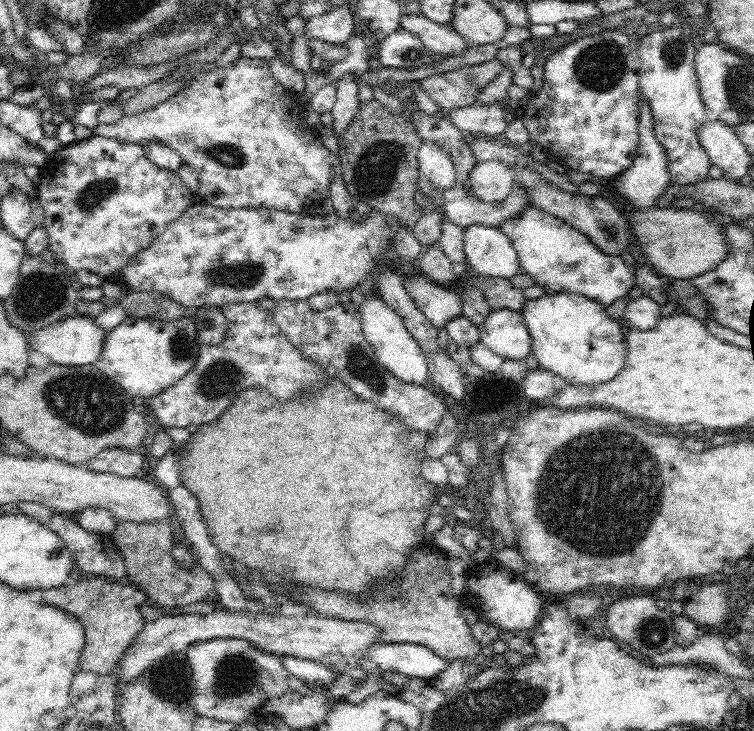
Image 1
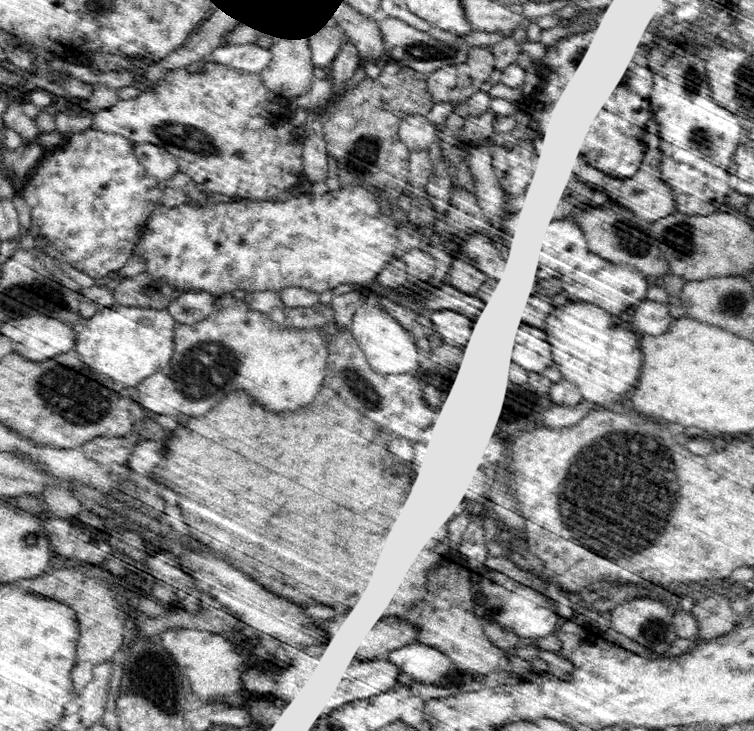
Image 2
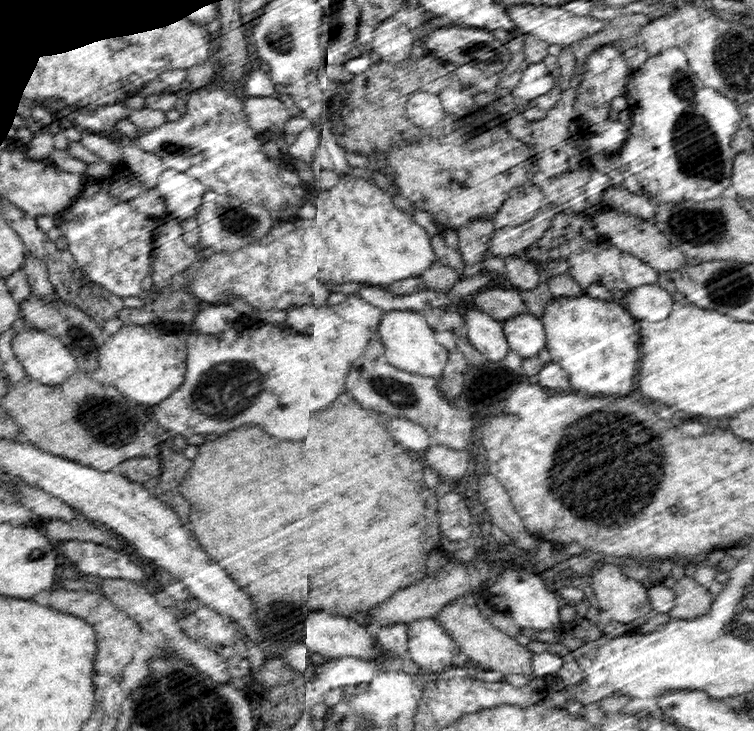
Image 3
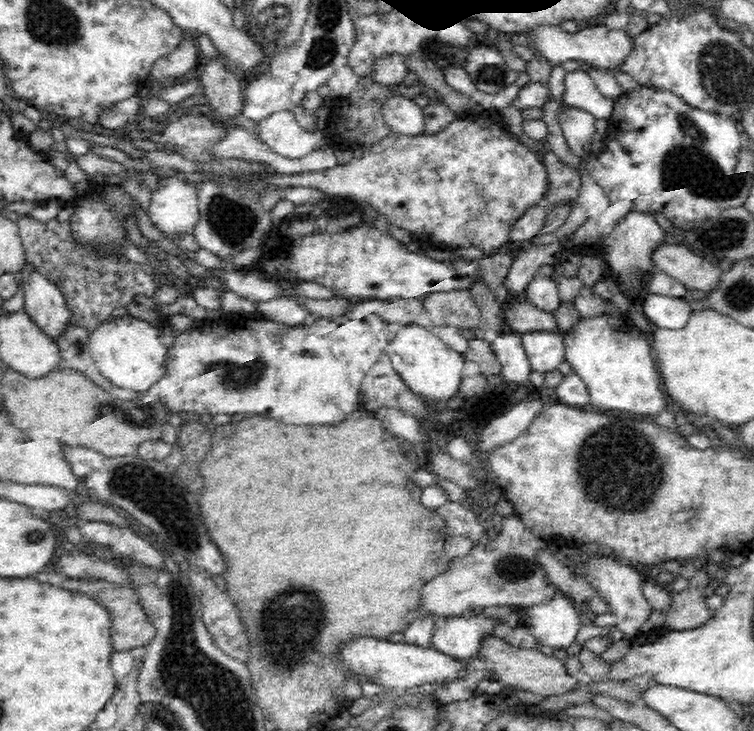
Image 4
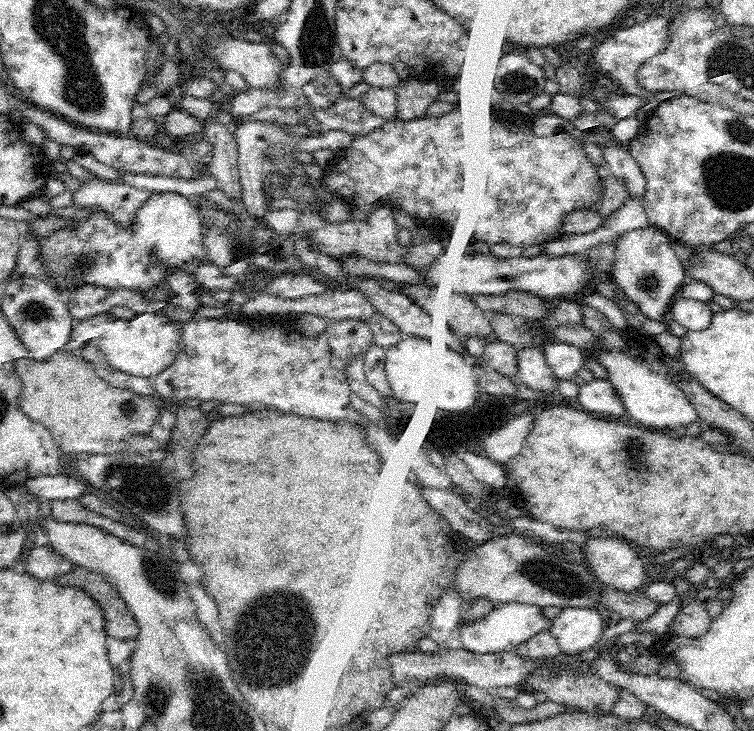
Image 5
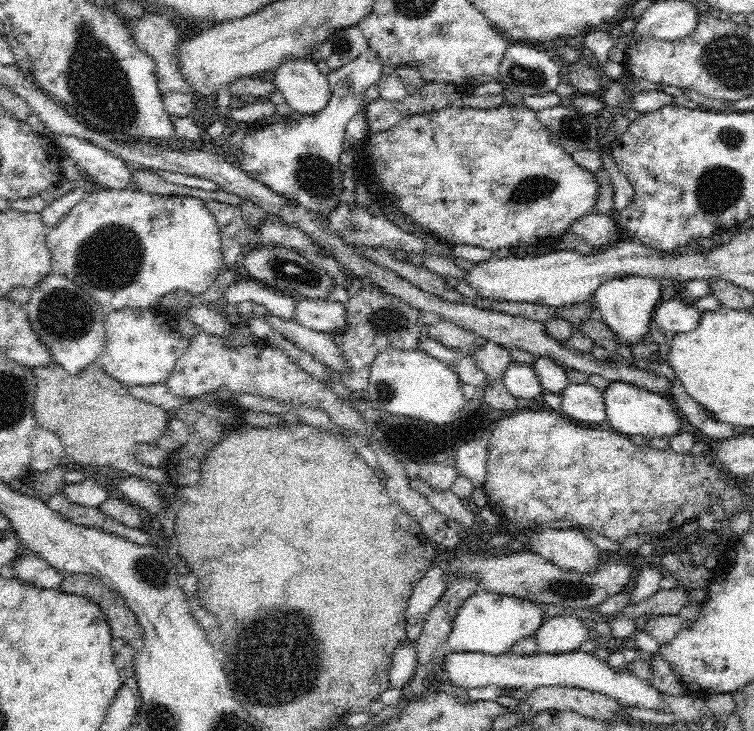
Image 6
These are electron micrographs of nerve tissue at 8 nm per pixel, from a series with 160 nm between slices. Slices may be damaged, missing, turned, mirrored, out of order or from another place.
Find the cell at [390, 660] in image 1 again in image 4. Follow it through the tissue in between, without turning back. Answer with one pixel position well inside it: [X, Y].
[460, 639]

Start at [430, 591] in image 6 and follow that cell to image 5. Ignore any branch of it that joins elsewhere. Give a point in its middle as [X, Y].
[445, 615]

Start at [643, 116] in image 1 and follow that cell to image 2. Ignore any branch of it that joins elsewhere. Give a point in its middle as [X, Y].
[645, 194]

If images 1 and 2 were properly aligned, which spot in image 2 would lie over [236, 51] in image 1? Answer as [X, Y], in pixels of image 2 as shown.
[226, 46]

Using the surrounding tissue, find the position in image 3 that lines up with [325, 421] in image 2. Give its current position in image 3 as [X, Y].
[340, 415]

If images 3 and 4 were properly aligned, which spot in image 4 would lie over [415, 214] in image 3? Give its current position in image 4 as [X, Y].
[404, 230]

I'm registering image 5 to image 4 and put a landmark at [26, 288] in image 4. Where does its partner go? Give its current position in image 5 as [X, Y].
[10, 286]

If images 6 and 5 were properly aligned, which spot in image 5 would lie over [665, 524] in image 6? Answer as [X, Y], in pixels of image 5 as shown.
[697, 524]

